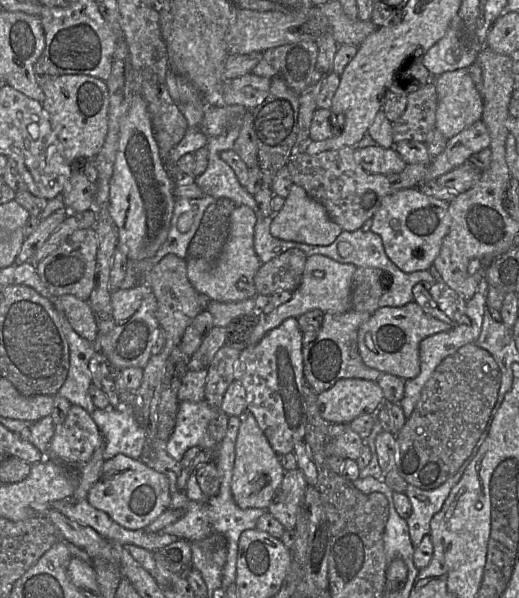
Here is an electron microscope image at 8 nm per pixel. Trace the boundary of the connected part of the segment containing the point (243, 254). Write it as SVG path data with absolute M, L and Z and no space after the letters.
M237 206L231 213L228 237L217 262L186 258L188 279L199 294L217 302L238 302L256 297L254 276L262 265L254 249L256 222L257 215L250 207Z

